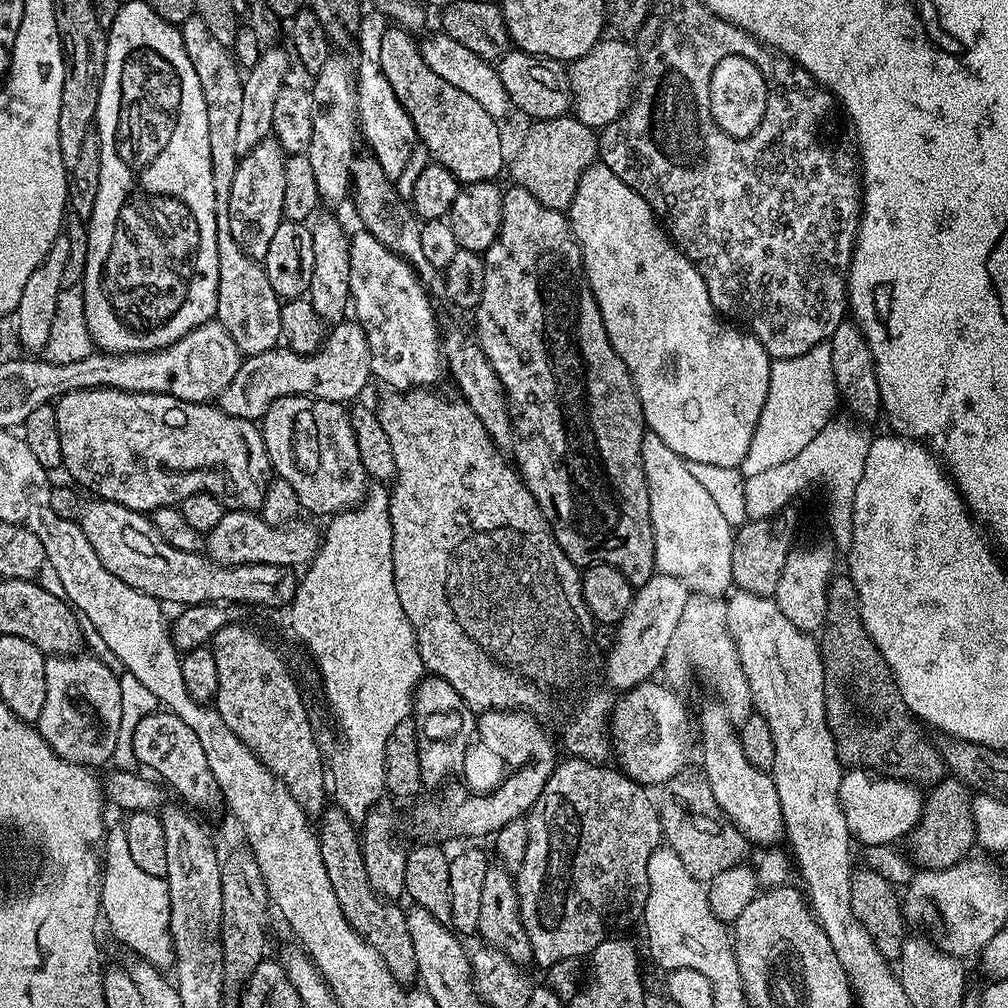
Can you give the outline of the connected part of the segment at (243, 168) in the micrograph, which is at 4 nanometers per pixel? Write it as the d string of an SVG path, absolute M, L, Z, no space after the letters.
M273 135L267 136L254 150L241 157L240 165L234 174L234 186L230 186L230 230L234 233L234 242L250 258L263 262L266 250L278 231L284 218L282 198L286 191L286 162L284 147Z

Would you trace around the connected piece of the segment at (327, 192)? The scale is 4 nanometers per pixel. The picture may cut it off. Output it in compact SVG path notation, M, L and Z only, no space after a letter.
M340 54L326 58L326 66L311 81L314 130L306 155L314 169L314 182L318 185L321 201L340 204L349 199L352 190L352 164L358 155L358 113L356 111L356 73L353 61Z

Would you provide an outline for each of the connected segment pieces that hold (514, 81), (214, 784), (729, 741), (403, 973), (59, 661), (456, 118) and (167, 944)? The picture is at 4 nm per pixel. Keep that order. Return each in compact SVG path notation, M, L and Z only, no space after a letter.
M509 50L500 57L495 65L498 78L502 78L502 86L506 86L511 107L526 115L533 121L549 120L569 115L573 107L572 81L570 72L561 61L551 60L545 56L535 56L529 52Z
M157 710L138 722L132 735L132 754L137 765L140 763L153 768L157 772L155 775L185 800L185 805L194 804L198 808L221 807L220 786L206 762L206 750L202 750L198 734L194 734L194 730L190 730L190 726L186 726L186 722L182 722L182 718L178 718L172 711Z
M712 698L709 699L710 702L705 706L700 712L700 732L698 728L698 740L704 743L704 776L708 779L708 792L712 795L712 800L717 804L719 811L723 814L726 819L731 822L741 834L743 834L746 839L748 839L749 845L752 846L776 846L785 839L784 834L784 819L782 818L782 802L778 802L778 790L774 786L771 775L765 769L759 768L758 766L753 766L749 760L746 758L746 754L742 754L742 742L740 741L740 733L738 731L737 725L733 724L732 719L728 716L728 710L720 703L719 700Z
M338 806L325 807L318 820L318 835L320 838L320 849L322 850L322 863L326 866L326 875L330 877L330 886L334 886L334 895L338 898L338 906L342 906L342 914L350 926L354 926L356 933L386 962L390 974L401 982L415 981L416 963L414 962L414 941L410 938L410 926L408 925L407 911L399 903L384 899L379 896L370 886L370 878L366 878L366 866L364 855L360 849L360 834L357 825Z
M73 654L53 656L45 659L46 666L46 706L38 721L38 731L45 742L57 752L63 760L85 766L97 766L111 761L118 746L118 730L122 726L122 690L120 676L112 673L96 656Z
M390 26L386 34L382 34L382 74L386 74L386 82L394 89L394 94L398 94L398 102L410 114L410 122L414 122L416 139L429 152L431 159L435 163L446 166L450 174L460 181L461 185L482 182L483 180L495 181L496 175L500 171L505 171L506 156L504 160L504 140L500 137L501 125L470 94L464 94L458 90L458 86L450 86L446 78L438 78L434 70L426 63L420 53L420 45L417 37L408 32L405 28Z
M116 826L116 829L107 833L104 842L104 881L100 887L100 910L103 919L112 923L112 932L126 944L132 951L137 952L141 961L155 964L161 970L168 970L173 967L173 947L171 930L168 928L170 922L170 894L167 890L167 882L163 876L146 874L134 862L130 855L130 845L126 843L126 834L123 827Z

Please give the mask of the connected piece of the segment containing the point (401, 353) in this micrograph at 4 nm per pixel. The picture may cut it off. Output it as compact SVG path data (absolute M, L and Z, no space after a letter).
M357 230L351 233L350 248L350 308L355 319L366 334L372 359L372 375L378 381L389 384L389 389L397 393L409 390L420 390L425 386L436 386L440 375L446 372L446 361L442 355L442 328L436 325L436 312L432 309L433 301L420 284L416 272L401 256L396 256L378 238L370 233Z

